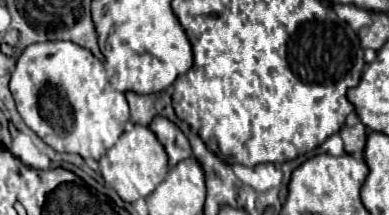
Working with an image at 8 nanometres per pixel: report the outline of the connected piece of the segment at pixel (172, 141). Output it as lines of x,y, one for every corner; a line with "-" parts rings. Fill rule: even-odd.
155,117
153,123
151,123
151,131
157,135
161,145
165,147
165,151
169,155
169,167
175,167
179,161
193,157
187,137
169,119

